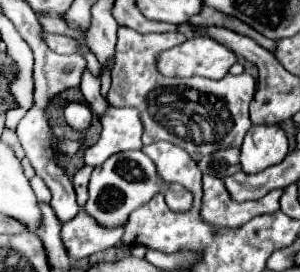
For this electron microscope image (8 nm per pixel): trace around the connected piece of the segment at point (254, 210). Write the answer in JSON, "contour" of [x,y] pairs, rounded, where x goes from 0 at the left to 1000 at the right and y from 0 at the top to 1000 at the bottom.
{"contour":[[[677,643],[677,746],[670,805],[697,820],[717,849],[730,842],[797,842],[830,805],[883,783],[917,783],[930,768],[930,732],[943,695],[913,695],[863,739],[790,746],[763,724],[737,658],[710,643]]]}

